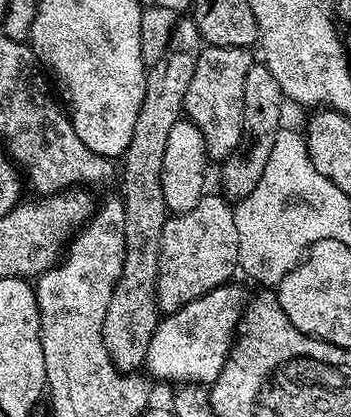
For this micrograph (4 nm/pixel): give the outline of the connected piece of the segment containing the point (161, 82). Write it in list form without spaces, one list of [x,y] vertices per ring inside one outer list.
[[[179,18],[172,33],[171,50],[160,57],[160,61],[149,64],[144,85],[144,101],[140,105],[140,113],[136,113],[136,125],[132,129],[132,141],[128,141],[128,149],[120,156],[122,163],[122,192],[120,198],[124,205],[124,237],[126,252],[124,253],[124,269],[120,269],[120,277],[116,281],[116,289],[112,289],[112,301],[108,301],[108,313],[104,313],[104,345],[112,357],[118,370],[123,373],[135,372],[146,362],[148,345],[152,345],[152,333],[156,333],[160,322],[158,298],[156,297],[156,281],[158,280],[158,261],[160,255],[160,233],[168,218],[164,189],[162,188],[162,170],[164,169],[164,148],[168,146],[168,133],[176,121],[184,115],[184,97],[188,93],[188,85],[192,85],[192,73],[196,73],[197,54],[182,47],[203,46],[202,34],[196,29],[193,18]]]

